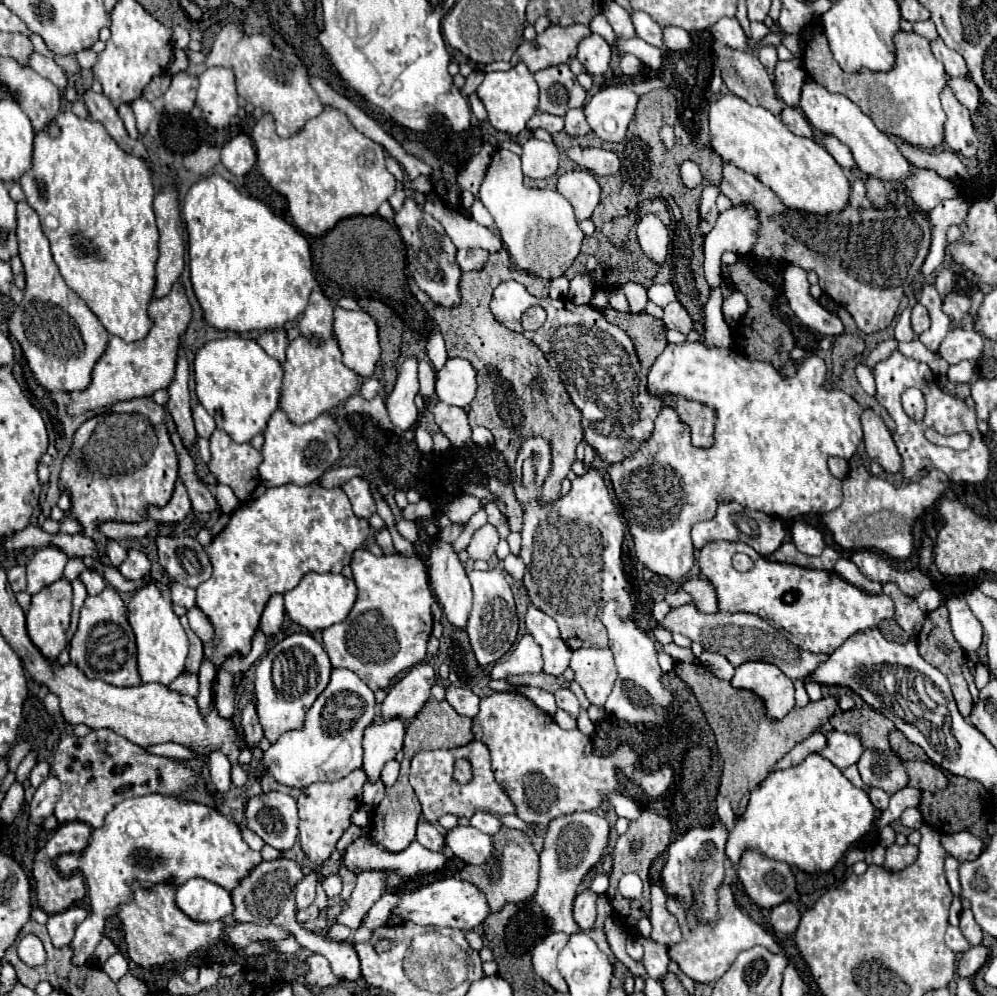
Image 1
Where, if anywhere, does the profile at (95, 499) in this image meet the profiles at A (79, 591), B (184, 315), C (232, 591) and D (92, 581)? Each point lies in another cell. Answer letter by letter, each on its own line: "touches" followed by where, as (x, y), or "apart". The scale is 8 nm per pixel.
A: apart
B: touches (125, 400)
C: apart
D: apart

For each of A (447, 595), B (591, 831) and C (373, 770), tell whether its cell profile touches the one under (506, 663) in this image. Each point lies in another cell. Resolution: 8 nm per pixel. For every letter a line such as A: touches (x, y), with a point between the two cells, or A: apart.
A: apart
B: apart
C: apart

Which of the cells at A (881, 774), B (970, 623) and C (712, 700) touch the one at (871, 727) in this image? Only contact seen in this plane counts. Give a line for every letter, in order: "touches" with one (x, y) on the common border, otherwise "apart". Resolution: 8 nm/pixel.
A: touches (878, 749)
B: apart
C: touches (832, 714)

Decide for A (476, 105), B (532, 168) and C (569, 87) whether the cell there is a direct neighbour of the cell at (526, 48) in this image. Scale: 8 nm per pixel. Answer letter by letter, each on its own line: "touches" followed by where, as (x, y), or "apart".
A: apart
B: apart
C: touches (550, 66)

